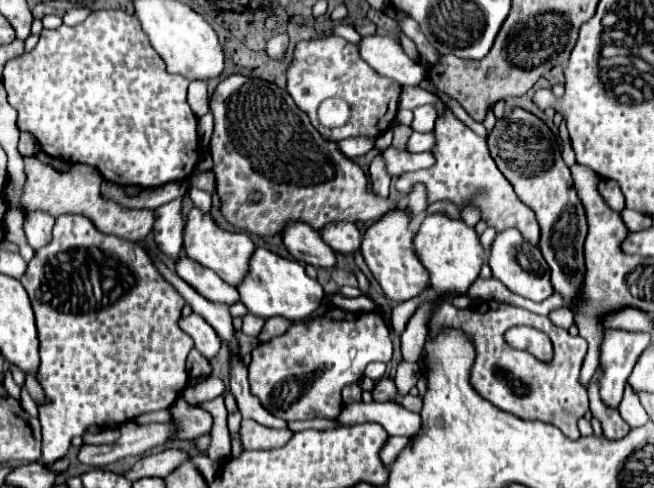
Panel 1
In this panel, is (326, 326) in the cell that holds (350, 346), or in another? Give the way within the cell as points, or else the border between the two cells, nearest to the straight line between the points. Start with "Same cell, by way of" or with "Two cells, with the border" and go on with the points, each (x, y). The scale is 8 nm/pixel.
Same cell, by way of (340, 333)

